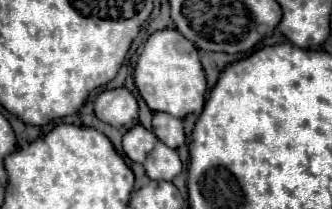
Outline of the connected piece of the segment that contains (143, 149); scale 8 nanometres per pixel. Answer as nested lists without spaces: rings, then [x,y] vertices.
[[[135,125],[123,135],[123,151],[131,161],[137,163],[145,161],[145,157],[151,153],[155,143],[157,143],[155,133],[145,129],[143,125]]]

